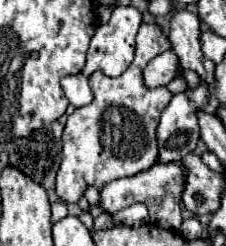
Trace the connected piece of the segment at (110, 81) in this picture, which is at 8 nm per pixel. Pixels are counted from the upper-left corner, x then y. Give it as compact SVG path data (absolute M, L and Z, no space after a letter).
M143 22L135 38L135 60L131 62L131 66L117 78L109 78L99 70L89 76L95 98L91 104L81 106L73 114L69 114L61 136L63 148L55 190L63 202L73 204L85 194L89 186L101 190L111 180L135 176L159 162L155 130L163 108L171 100L171 92L167 90L167 86L147 88L143 82L143 70L149 60L169 48L171 44L161 28L157 24Z

